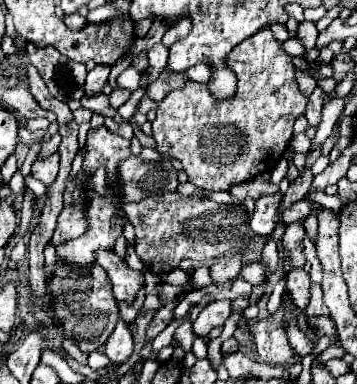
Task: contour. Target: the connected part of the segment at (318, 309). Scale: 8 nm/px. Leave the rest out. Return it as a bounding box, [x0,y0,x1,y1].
[306,284,330,318]

